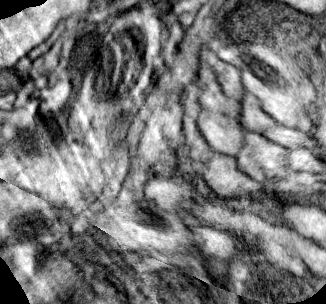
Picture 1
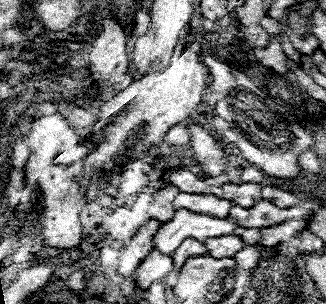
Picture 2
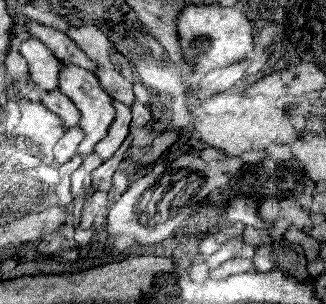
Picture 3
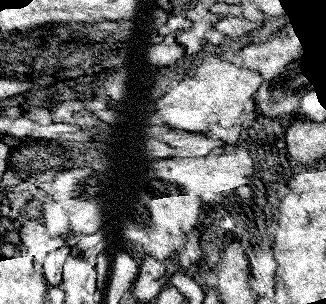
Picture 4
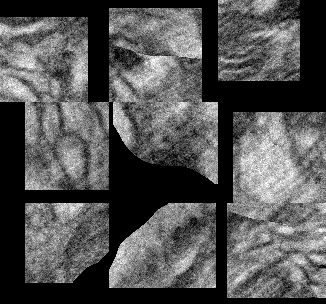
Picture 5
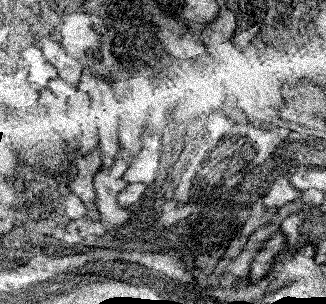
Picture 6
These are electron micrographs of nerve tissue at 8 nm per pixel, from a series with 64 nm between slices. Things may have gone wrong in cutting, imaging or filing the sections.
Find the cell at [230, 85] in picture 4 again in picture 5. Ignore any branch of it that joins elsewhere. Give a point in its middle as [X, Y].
[265, 178]

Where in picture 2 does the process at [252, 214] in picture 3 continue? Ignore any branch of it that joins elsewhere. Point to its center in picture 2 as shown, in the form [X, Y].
[274, 57]

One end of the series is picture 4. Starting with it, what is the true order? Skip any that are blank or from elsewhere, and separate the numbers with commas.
4, 1, 5, 3, 2, 6

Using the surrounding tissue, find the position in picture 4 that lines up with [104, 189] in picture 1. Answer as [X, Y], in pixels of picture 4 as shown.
[163, 144]

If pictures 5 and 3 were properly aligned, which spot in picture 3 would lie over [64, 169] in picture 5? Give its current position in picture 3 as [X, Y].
[22, 56]

